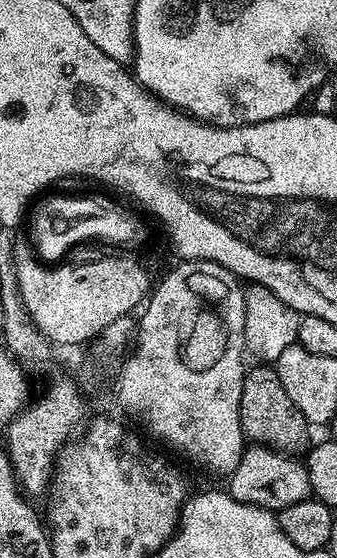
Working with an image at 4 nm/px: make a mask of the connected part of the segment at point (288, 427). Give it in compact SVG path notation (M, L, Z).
M259 363L255 366L256 369L248 368L244 372L241 387L239 418L244 438L264 449L274 449L276 453L302 454L309 445L309 426L305 415L301 415L301 411L297 411L297 403L293 403L293 399L285 395L285 387L281 387L281 379L270 364Z

